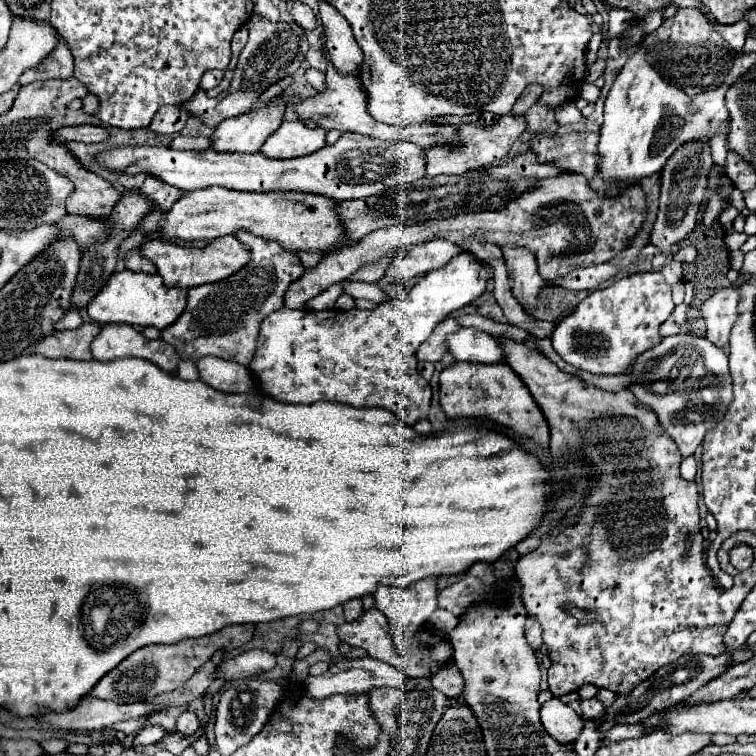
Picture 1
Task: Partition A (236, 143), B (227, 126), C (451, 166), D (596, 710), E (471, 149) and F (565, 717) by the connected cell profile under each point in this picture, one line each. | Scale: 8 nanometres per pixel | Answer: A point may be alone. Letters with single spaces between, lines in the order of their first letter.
A B
C E
D
F

